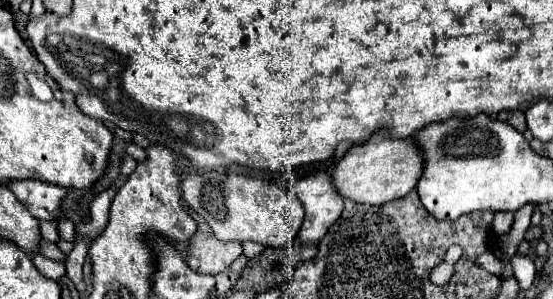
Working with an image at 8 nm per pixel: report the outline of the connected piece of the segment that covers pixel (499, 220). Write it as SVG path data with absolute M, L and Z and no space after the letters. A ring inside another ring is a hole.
M498 213L498 215L494 217L494 231L496 231L498 235L510 231L510 227L512 227L512 219L514 219L512 213Z

